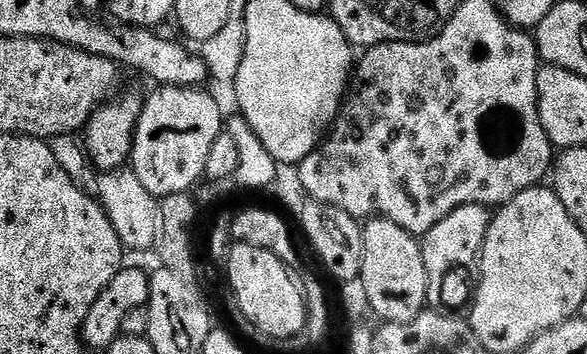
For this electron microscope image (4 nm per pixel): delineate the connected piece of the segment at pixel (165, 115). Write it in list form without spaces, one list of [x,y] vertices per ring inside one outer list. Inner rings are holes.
[[[165,85],[156,88],[156,93],[143,101],[143,109],[139,113],[139,122],[135,128],[135,142],[131,144],[129,168],[154,197],[162,199],[174,193],[186,193],[194,190],[193,187],[198,181],[204,180],[203,172],[209,150],[217,140],[217,135],[225,129],[225,113],[219,110],[218,103],[205,90],[203,87],[186,89]]]

